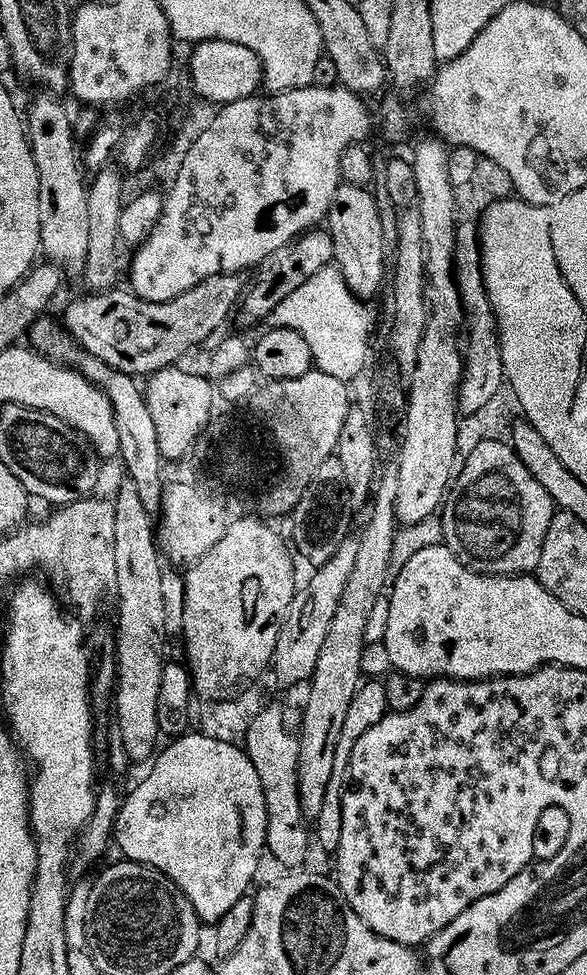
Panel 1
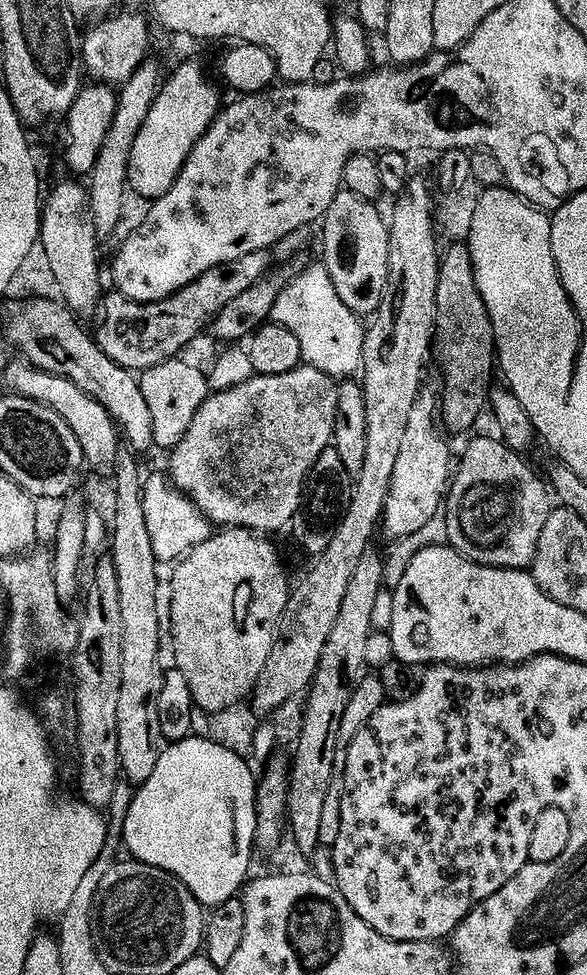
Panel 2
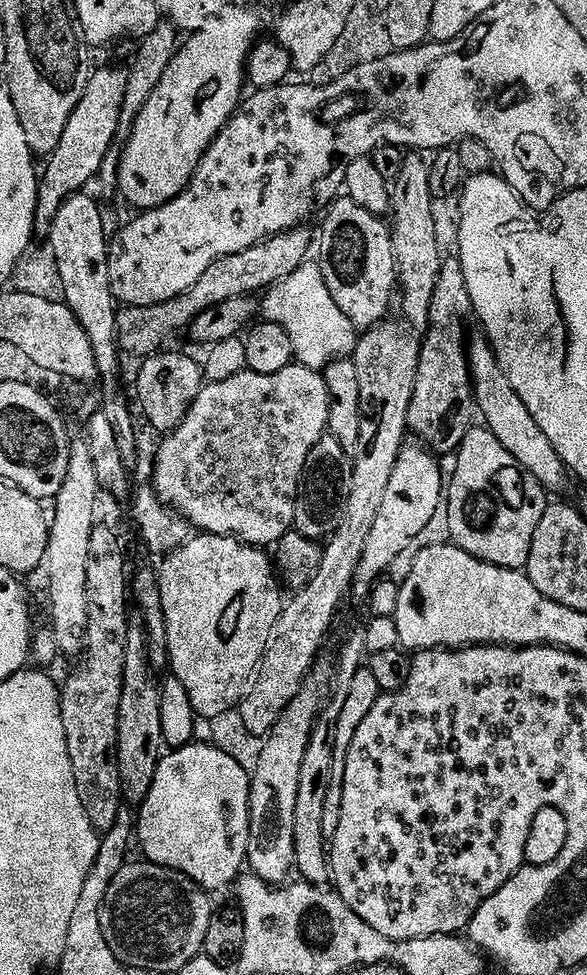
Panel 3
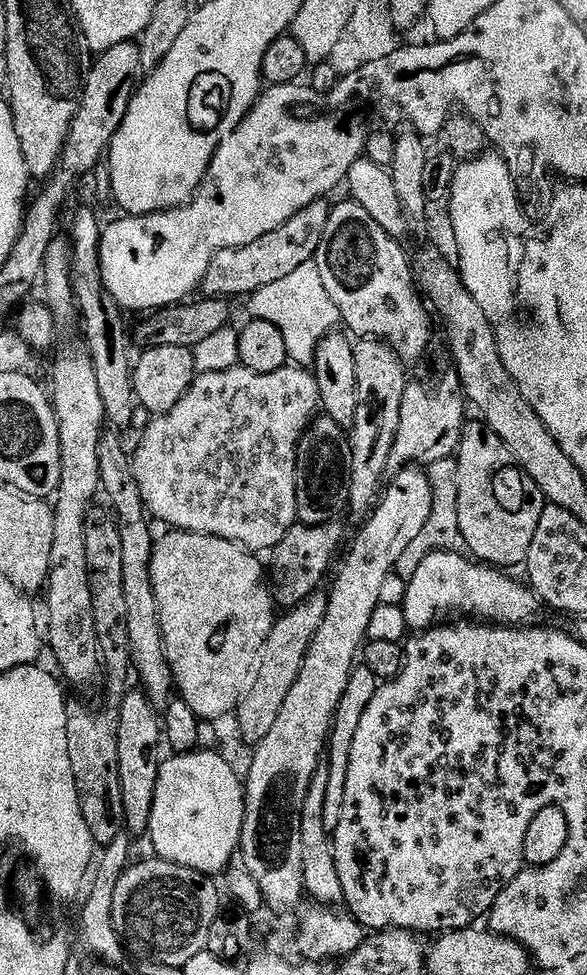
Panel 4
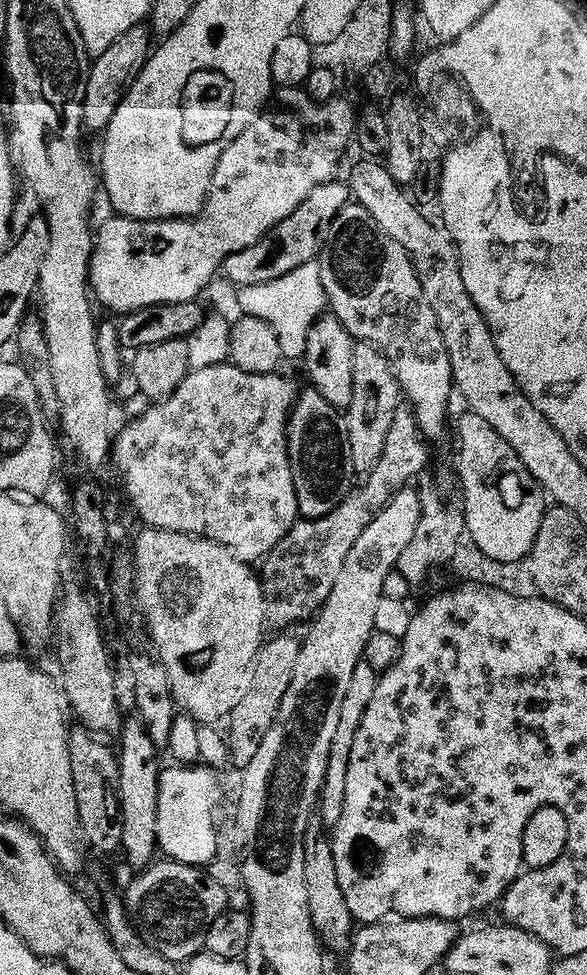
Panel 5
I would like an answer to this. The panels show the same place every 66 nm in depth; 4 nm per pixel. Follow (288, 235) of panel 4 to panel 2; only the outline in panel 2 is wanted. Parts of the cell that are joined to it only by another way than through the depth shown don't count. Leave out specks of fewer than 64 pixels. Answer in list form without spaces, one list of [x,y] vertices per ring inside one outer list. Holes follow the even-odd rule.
[[[255,252],[254,254],[248,254],[246,258],[240,258],[235,260],[233,264],[211,268],[209,272],[206,274],[202,274],[196,281],[194,281],[190,286],[186,286],[182,291],[176,292],[170,298],[166,298],[165,300],[159,300],[158,302],[154,302],[153,304],[143,304],[142,302],[134,302],[130,298],[126,298],[125,296],[119,294],[108,294],[103,297],[102,307],[98,312],[98,321],[100,320],[100,325],[97,326],[96,332],[94,328],[94,339],[96,345],[102,349],[102,351],[106,354],[106,358],[110,358],[115,362],[118,366],[122,366],[123,368],[128,369],[129,372],[133,374],[143,374],[146,370],[150,370],[154,366],[158,366],[162,362],[166,362],[167,360],[177,359],[181,355],[180,352],[183,348],[188,348],[192,343],[195,342],[196,339],[199,338],[200,335],[207,333],[209,331],[210,325],[212,324],[215,317],[222,313],[222,310],[225,310],[228,303],[233,302],[234,298],[237,298],[238,295],[247,292],[250,286],[254,286],[256,282],[260,279],[264,278],[265,274],[272,268],[274,264],[274,260],[271,260],[271,255],[268,252]]]

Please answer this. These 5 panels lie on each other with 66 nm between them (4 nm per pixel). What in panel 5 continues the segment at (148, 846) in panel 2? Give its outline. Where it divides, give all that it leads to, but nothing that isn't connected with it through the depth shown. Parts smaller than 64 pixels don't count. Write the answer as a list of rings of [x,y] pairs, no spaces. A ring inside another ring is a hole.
[[[171,766],[165,767],[160,774],[160,793],[158,794],[158,848],[169,860],[177,860],[180,864],[207,866],[217,859],[216,852],[216,803],[220,800],[220,780],[215,771],[207,766]]]

